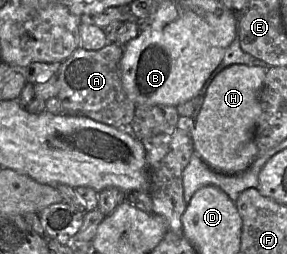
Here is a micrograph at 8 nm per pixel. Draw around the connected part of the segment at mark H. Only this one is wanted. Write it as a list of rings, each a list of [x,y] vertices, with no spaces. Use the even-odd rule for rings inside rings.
[[[232,64],[209,85],[190,133],[195,153],[214,171],[225,175],[245,172],[258,157],[254,134],[260,117],[259,93],[267,68]]]

